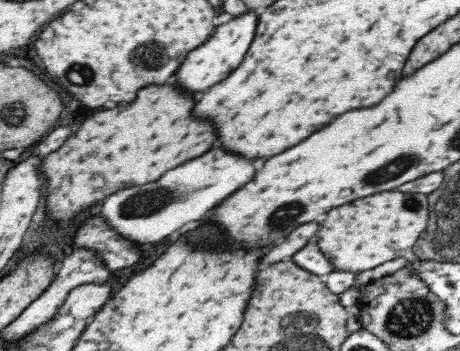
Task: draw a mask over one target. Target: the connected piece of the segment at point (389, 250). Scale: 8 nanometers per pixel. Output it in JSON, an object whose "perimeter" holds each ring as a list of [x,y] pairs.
{"perimeter":[[[399,190],[379,192],[375,196],[367,196],[365,200],[355,200],[341,208],[333,208],[333,212],[329,212],[319,224],[317,244],[337,270],[359,273],[395,258],[415,259],[411,248],[419,240],[419,234],[427,228],[427,218],[429,204],[425,194],[405,194]]]}

